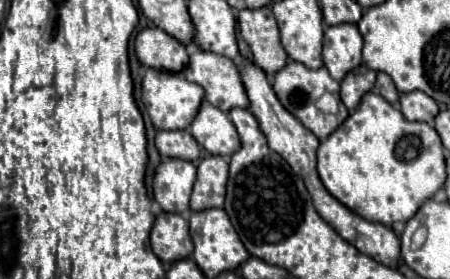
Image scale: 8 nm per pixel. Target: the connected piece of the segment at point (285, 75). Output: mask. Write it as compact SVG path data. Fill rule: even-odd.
M289 62L283 70L279 70L275 74L275 82L273 82L273 90L279 98L279 102L285 106L285 110L289 110L307 130L311 130L319 140L325 140L333 130L337 130L337 126L347 118L347 108L341 106L339 114L325 114L321 112L315 102L319 96L323 96L325 92L331 94L339 94L339 82L333 80L327 72L327 68L317 68L317 70L309 70L307 66L303 66L301 62Z

